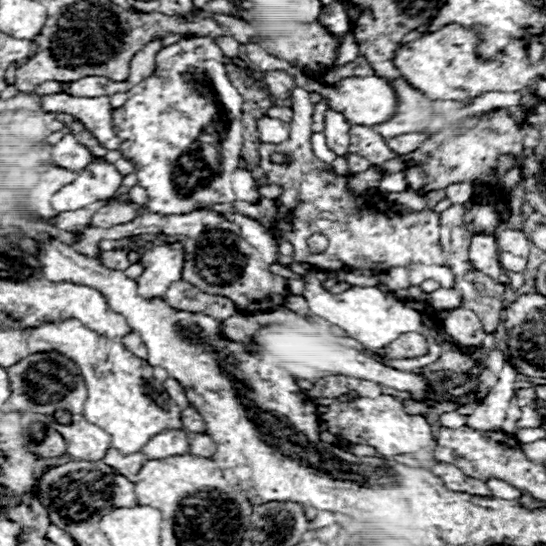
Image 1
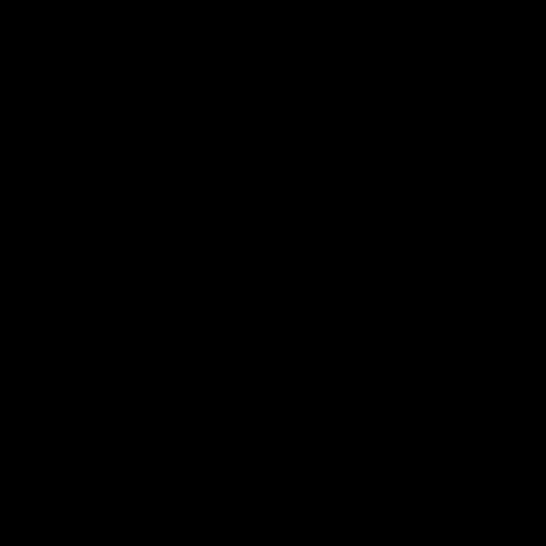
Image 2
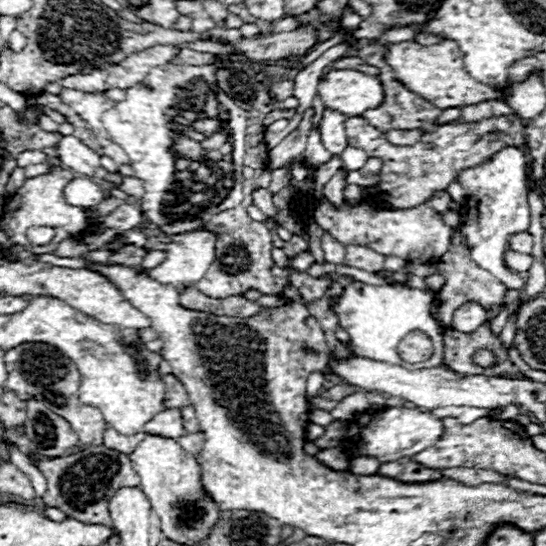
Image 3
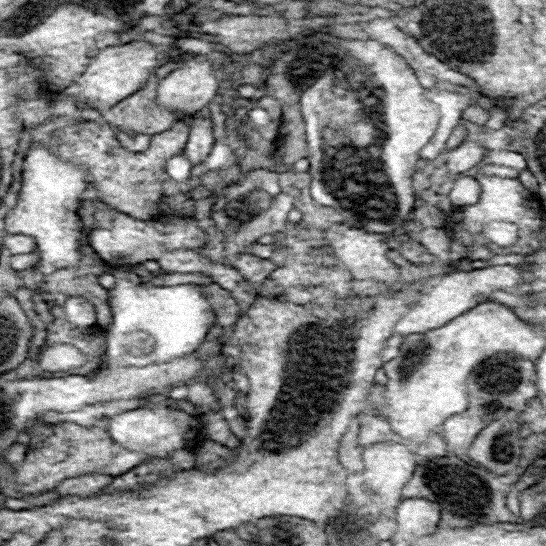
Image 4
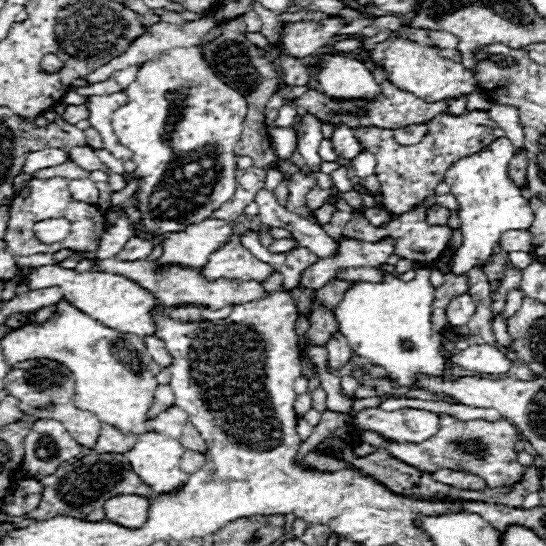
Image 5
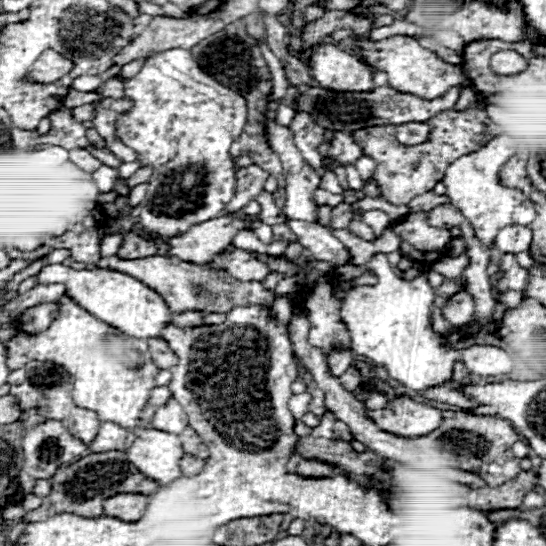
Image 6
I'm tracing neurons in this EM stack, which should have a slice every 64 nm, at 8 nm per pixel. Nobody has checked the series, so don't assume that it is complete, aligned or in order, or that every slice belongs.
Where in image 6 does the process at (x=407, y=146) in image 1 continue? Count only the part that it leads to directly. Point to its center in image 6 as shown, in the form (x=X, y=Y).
(x=412, y=134)

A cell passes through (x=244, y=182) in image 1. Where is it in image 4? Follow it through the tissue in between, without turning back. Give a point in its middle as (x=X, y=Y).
(x=273, y=220)

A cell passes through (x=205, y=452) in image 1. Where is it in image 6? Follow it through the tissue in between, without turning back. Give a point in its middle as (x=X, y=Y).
(x=190, y=466)

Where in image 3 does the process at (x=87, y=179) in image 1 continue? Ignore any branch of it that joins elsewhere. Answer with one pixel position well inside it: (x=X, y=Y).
(x=84, y=193)

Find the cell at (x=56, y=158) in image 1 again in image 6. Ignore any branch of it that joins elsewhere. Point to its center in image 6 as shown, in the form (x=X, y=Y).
(x=82, y=158)

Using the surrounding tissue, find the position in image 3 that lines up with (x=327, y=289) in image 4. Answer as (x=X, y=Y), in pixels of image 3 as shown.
(x=229, y=288)

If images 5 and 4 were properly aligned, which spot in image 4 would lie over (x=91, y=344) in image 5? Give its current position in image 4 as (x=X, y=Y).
(x=454, y=343)

